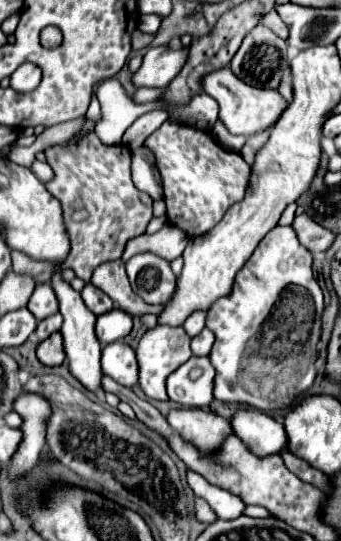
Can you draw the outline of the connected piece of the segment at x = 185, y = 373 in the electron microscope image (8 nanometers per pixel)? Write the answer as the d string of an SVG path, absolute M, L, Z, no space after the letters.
M191 357L167 379L169 399L181 407L209 407L213 401L215 369L209 357Z

